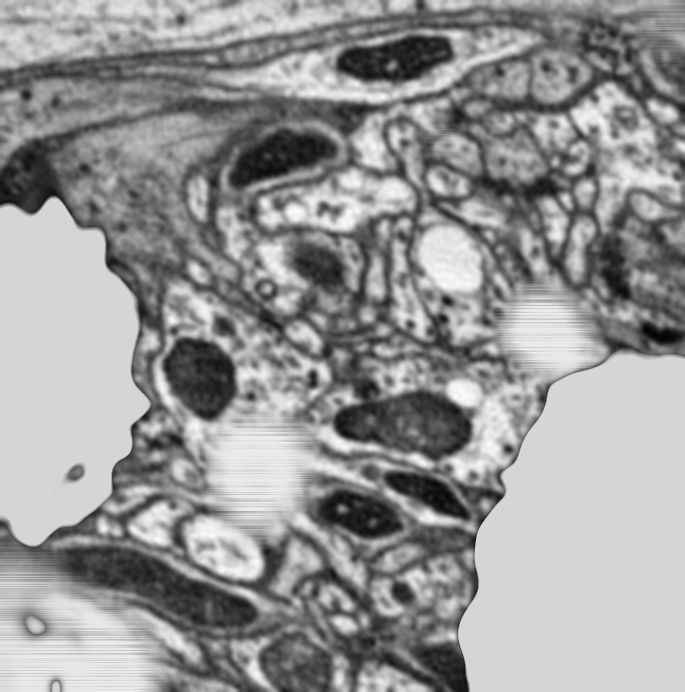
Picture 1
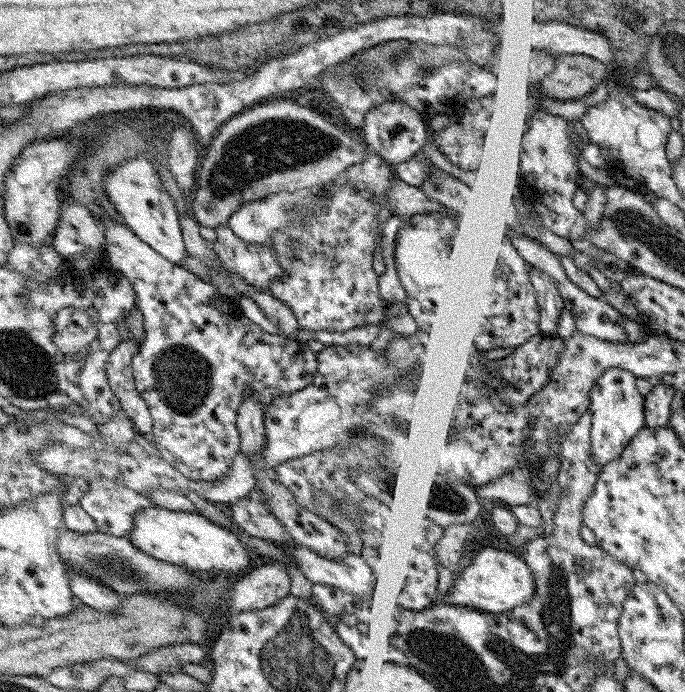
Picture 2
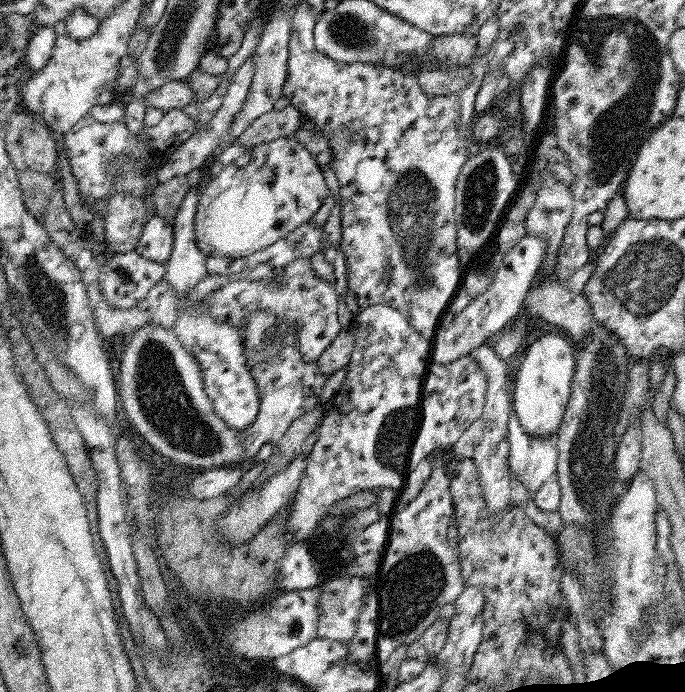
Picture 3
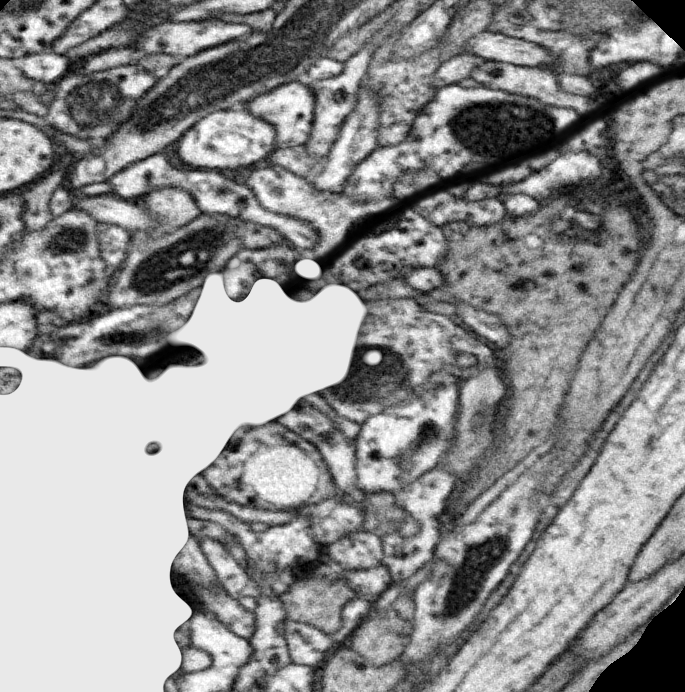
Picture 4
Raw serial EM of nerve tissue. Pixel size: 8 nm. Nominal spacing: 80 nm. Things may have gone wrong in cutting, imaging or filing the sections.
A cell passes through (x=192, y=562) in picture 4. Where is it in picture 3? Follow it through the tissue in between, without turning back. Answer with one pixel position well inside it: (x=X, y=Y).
(x=174, y=93)

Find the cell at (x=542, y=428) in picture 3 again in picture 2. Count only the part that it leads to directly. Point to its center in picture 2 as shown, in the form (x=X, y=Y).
(x=191, y=540)

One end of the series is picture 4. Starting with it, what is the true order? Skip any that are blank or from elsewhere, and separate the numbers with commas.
4, 1, 3, 2

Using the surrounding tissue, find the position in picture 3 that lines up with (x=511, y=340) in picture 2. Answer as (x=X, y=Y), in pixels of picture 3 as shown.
(x=309, y=157)

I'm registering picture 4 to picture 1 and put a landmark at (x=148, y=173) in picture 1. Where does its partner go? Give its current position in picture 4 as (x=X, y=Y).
(x=550, y=309)

